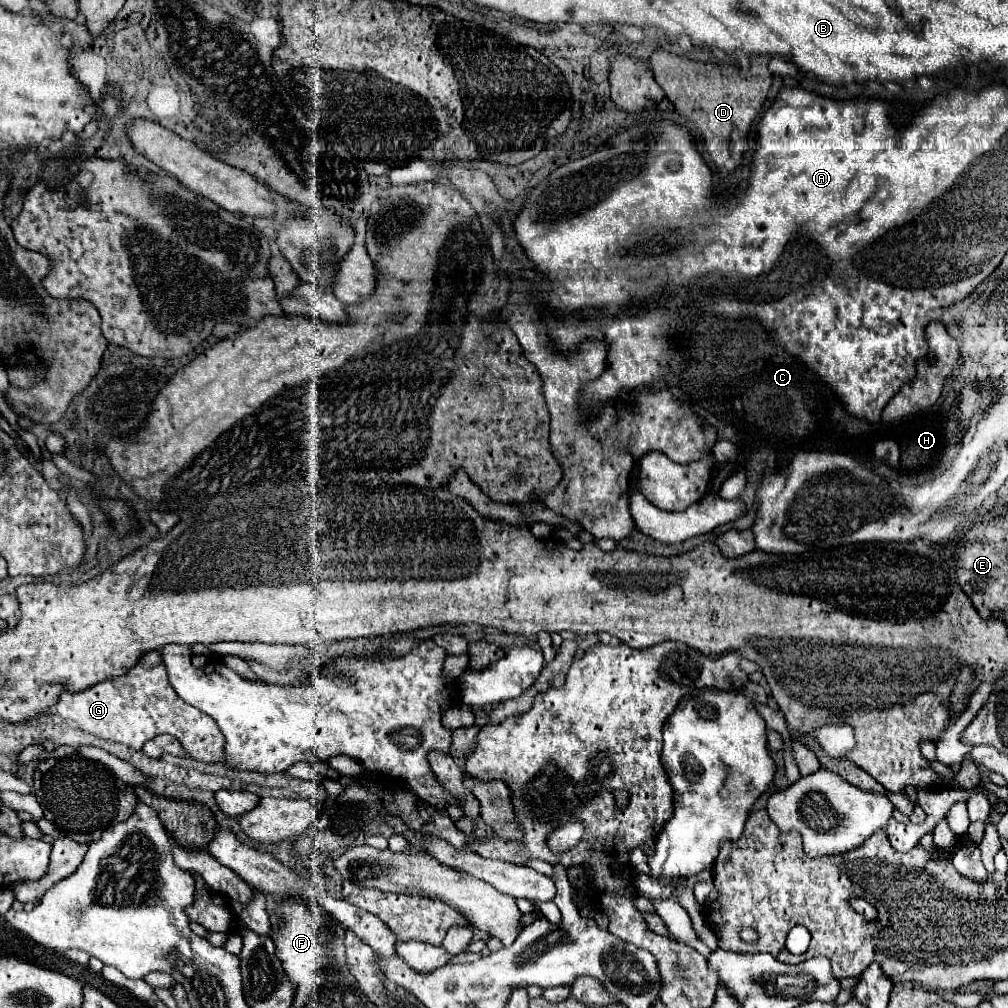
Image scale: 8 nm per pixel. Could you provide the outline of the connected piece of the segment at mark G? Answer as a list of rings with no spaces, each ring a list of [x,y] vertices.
[[[155,650],[141,656],[139,662],[123,676],[93,684],[81,692],[65,690],[65,694],[59,696],[55,710],[65,720],[73,720],[83,732],[123,744],[131,750],[141,750],[143,744],[157,734],[171,734],[183,744],[191,758],[203,762],[221,760],[223,734],[215,720],[177,696],[167,680],[165,664]]]

